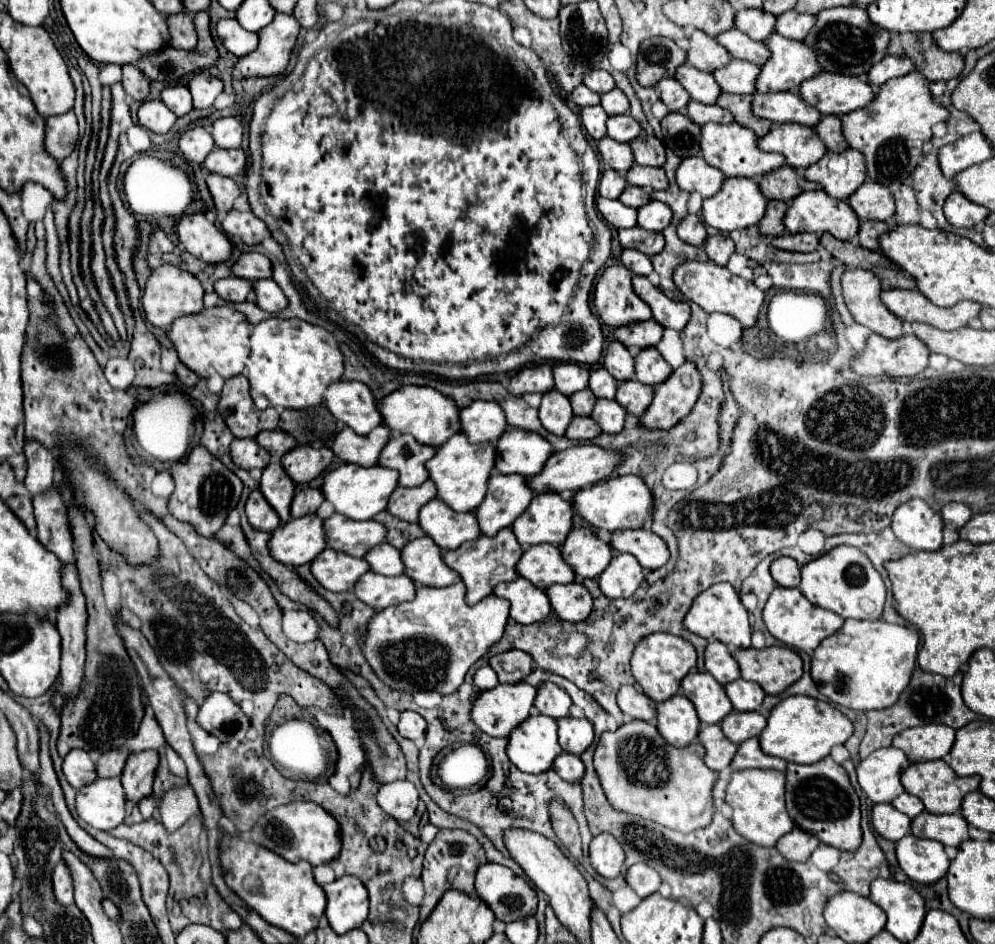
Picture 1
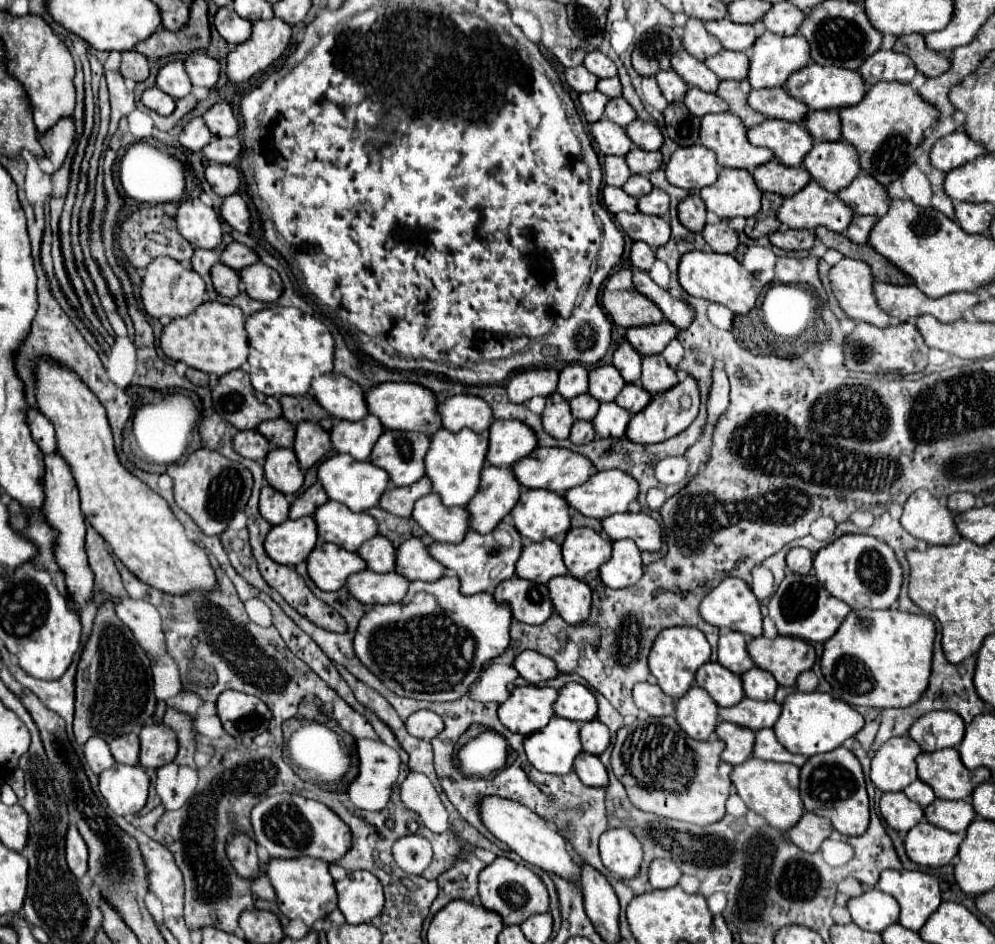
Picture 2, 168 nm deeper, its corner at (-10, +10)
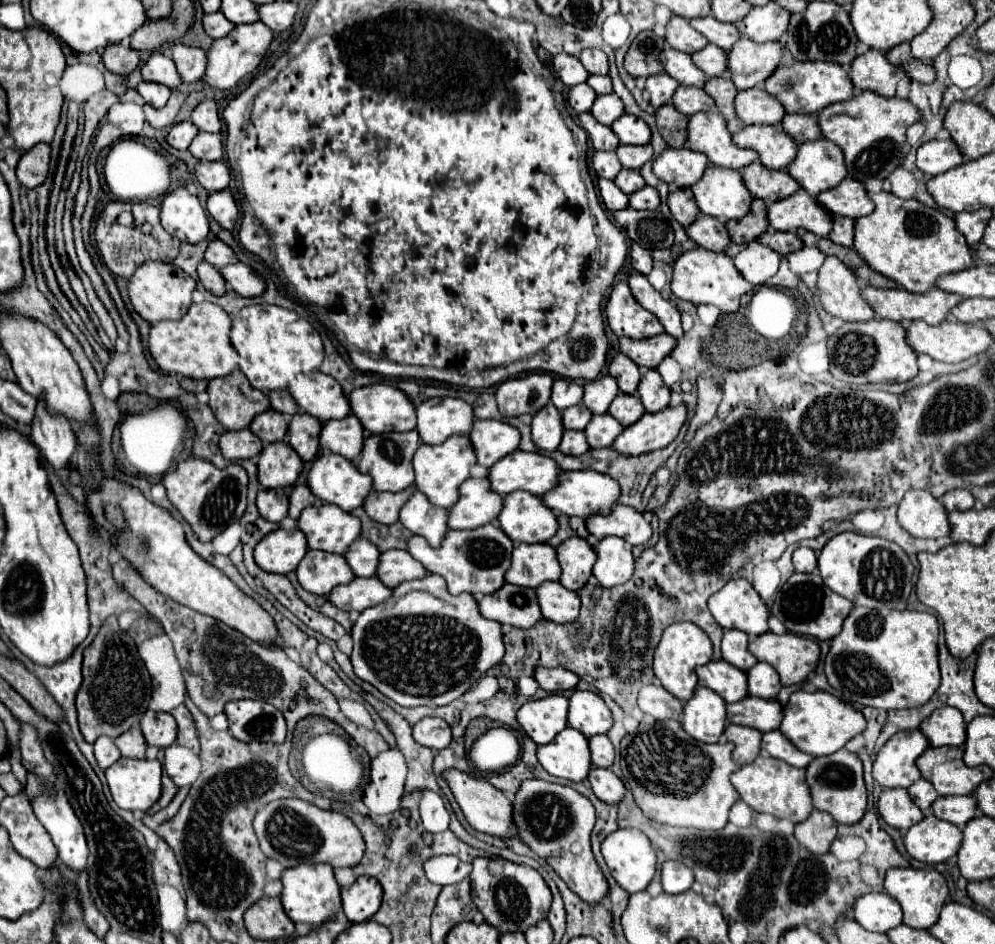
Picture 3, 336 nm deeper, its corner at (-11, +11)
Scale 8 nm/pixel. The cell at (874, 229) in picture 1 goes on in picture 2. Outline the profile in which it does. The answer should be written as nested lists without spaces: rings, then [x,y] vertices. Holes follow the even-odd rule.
[[[856,215],[854,221],[850,223],[846,235],[848,235],[852,241],[858,241],[860,245],[864,245],[864,243],[868,243],[870,229],[874,227],[876,221],[878,221],[878,217],[872,217],[872,215]]]

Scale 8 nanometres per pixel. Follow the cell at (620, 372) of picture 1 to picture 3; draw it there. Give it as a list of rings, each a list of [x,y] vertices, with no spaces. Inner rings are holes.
[[[619,352],[609,364],[609,374],[617,380],[617,386],[621,392],[635,394],[637,384],[641,380],[641,374],[639,374],[637,364],[631,364],[631,360],[627,360],[627,356],[623,356]]]

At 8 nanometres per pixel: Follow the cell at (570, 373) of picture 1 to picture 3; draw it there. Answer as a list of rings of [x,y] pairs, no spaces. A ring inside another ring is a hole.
[[[555,380],[553,392],[551,392],[551,404],[557,410],[565,410],[569,406],[575,406],[581,402],[583,388],[573,380]]]

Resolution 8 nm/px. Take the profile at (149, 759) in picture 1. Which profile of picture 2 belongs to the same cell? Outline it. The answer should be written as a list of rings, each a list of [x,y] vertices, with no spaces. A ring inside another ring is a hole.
[[[148,725],[140,731],[140,765],[144,769],[160,769],[172,763],[178,751],[178,741],[166,725]]]

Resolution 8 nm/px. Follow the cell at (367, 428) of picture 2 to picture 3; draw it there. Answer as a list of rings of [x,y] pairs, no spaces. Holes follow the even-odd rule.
[[[349,414],[343,420],[325,422],[325,426],[319,434],[321,448],[331,450],[333,454],[341,454],[349,462],[355,462],[359,458],[363,440],[365,440],[365,432],[353,414]]]

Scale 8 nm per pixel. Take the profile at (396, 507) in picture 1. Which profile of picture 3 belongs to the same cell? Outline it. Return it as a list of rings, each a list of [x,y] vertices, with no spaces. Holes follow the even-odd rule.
[[[413,486],[403,492],[397,492],[397,494],[371,490],[363,502],[363,508],[371,520],[391,526],[399,520],[399,508],[403,502],[407,502],[411,492],[413,492]]]

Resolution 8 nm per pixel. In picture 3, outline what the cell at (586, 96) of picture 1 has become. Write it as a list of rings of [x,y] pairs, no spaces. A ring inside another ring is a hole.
[[[555,54],[553,70],[565,86],[575,86],[579,82],[587,82],[587,74],[589,74],[583,68],[583,64],[575,56],[569,56],[569,54]]]

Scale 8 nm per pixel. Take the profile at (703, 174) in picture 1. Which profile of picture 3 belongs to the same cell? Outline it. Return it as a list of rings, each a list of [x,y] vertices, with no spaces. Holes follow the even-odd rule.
[[[665,148],[653,160],[653,174],[673,188],[693,186],[707,168],[707,156],[689,148]]]

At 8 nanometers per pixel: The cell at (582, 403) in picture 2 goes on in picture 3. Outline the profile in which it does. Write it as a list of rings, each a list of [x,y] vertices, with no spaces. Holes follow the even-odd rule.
[[[575,404],[561,412],[561,422],[563,422],[563,428],[567,430],[583,430],[589,420],[591,420],[591,412],[587,412],[583,404]]]

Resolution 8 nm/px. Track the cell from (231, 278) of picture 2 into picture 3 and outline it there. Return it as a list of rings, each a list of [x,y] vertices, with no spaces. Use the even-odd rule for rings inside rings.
[[[201,262],[199,266],[197,266],[197,274],[199,274],[199,280],[201,280],[201,284],[203,284],[203,288],[207,290],[207,292],[211,292],[211,294],[215,294],[215,296],[223,296],[225,294],[225,280],[223,280],[223,276],[219,274],[219,270],[217,268],[211,268],[211,264],[207,264],[207,262]]]

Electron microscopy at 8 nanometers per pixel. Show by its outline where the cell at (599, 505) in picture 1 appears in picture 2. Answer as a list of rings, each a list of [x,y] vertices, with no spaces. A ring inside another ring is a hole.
[[[620,469],[598,471],[586,483],[564,493],[570,507],[586,517],[604,519],[614,513],[628,513],[630,503],[638,501],[638,481]]]

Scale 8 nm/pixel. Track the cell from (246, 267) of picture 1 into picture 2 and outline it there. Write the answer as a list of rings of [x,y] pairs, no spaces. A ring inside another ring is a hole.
[[[234,241],[234,243],[230,243],[230,245],[224,249],[224,253],[222,253],[222,263],[228,265],[228,267],[232,267],[232,269],[236,269],[236,271],[242,271],[244,267],[258,263],[258,255],[256,255],[254,249],[250,249],[250,247]]]

